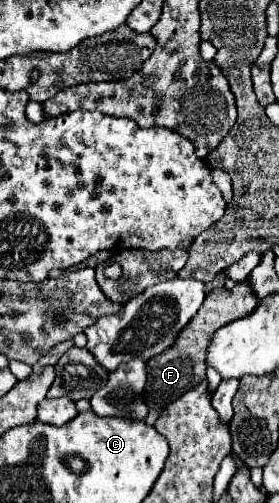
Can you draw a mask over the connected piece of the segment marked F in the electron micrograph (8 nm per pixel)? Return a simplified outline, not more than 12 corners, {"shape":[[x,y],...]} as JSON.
{"shape":[[250,282],[214,288],[174,346],[148,364],[146,402],[206,380],[206,346],[258,306]]}

